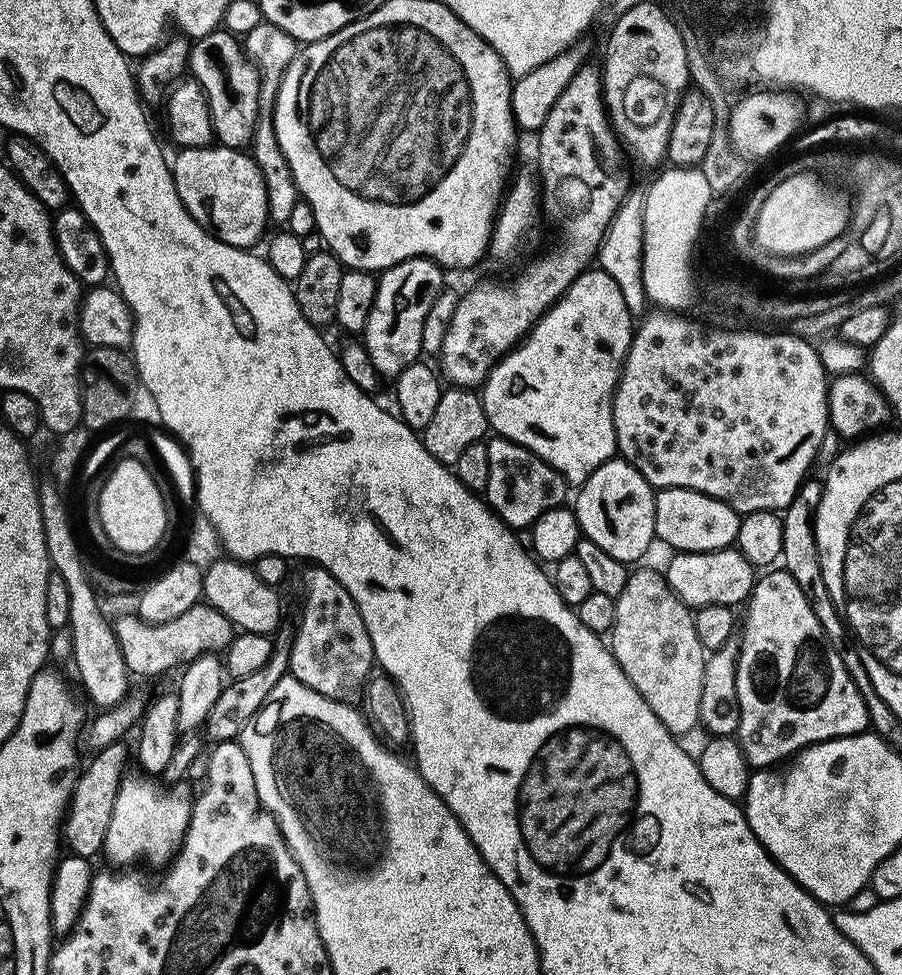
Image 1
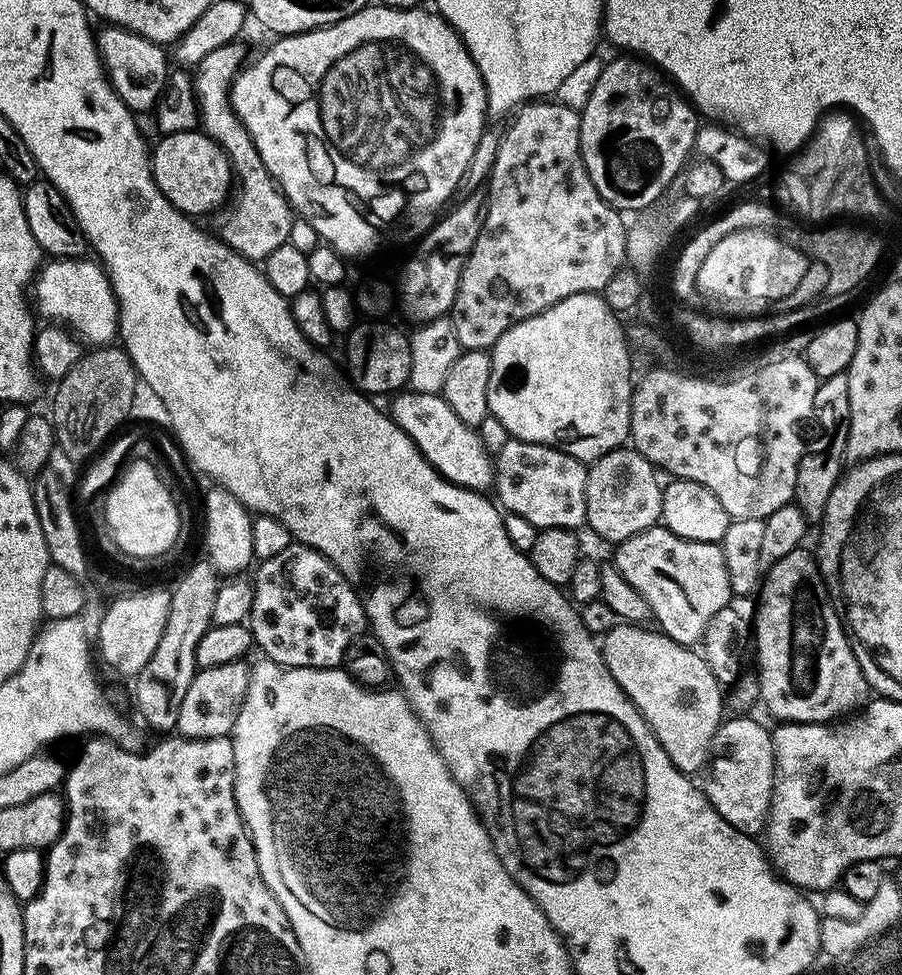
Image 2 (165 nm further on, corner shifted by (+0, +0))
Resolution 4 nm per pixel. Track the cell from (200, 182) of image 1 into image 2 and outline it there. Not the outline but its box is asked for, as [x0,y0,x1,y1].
[150,130,234,218]

